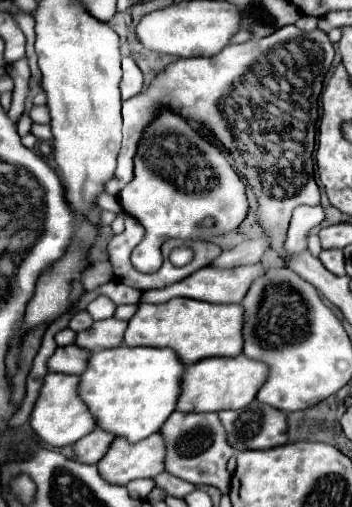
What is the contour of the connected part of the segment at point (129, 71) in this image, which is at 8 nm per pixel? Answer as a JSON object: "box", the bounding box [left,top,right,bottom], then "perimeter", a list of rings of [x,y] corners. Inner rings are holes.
{"box":[120,57,144,99],"perimeter":[[[132,57],[122,59],[122,71],[124,71],[124,77],[120,81],[122,99],[130,99],[132,95],[138,95],[142,91],[144,77],[142,77],[142,71],[138,69],[138,65],[134,63]]]}

